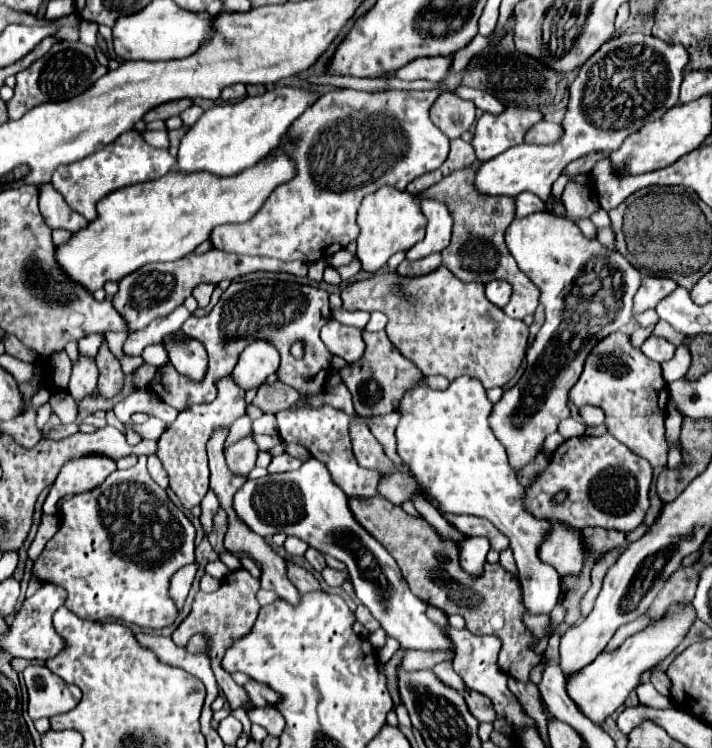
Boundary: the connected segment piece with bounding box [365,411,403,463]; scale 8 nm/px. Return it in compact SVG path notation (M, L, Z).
M393 411L385 417L365 417L365 423L367 423L375 438L385 447L387 455L395 463L403 463L401 457L395 451L395 427L399 423L399 413Z

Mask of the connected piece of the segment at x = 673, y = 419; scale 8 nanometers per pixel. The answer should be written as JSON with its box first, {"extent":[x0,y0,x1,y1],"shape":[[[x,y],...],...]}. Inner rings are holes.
{"extent":[665,403,681,443],"shape":[[[669,403],[667,407],[667,417],[665,417],[665,429],[667,429],[667,441],[669,443],[679,443],[679,429],[681,429],[681,419],[675,405]]]}

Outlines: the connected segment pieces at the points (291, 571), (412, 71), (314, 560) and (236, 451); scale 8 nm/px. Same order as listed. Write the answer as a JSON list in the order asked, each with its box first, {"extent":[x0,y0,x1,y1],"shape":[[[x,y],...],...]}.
[{"extent":[287,563,321,593],"shape":[[[287,563],[287,575],[291,579],[291,583],[297,587],[297,591],[303,593],[313,593],[313,591],[321,591],[319,581],[313,577],[311,571],[295,565],[295,563]]]},{"extent":[395,55,451,81],"shape":[[[451,55],[447,57],[419,57],[415,61],[409,61],[405,67],[397,69],[395,75],[405,81],[415,79],[427,79],[427,81],[443,81],[451,69]]]},{"extent":[304,547,327,572],"shape":[[[312,547],[306,551],[304,557],[311,567],[318,572],[321,572],[327,566],[323,555]]]},{"extent":[225,435,259,475],"shape":[[[247,435],[241,441],[231,443],[225,449],[225,459],[227,459],[229,469],[235,475],[249,475],[249,471],[255,467],[257,453],[259,453],[259,447],[257,447],[253,435]]]}]

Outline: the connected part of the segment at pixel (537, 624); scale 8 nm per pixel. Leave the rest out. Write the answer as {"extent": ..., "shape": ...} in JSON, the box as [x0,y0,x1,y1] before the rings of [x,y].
{"extent":[523,609,553,639],"shape":[[[523,609],[523,623],[527,625],[527,629],[533,633],[533,637],[535,639],[545,639],[551,631],[553,631],[553,627],[551,627],[551,617],[549,615],[533,615],[533,613],[529,613],[527,609]]]}

